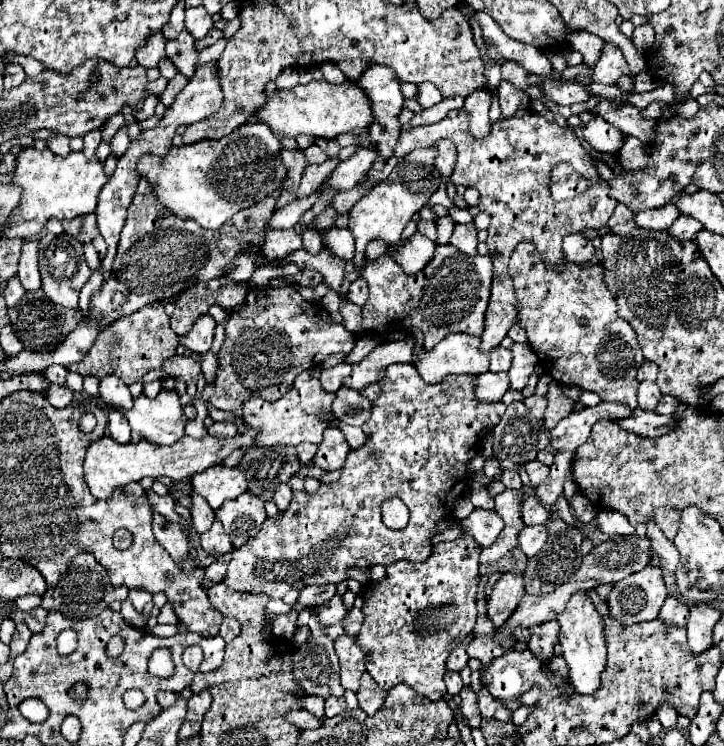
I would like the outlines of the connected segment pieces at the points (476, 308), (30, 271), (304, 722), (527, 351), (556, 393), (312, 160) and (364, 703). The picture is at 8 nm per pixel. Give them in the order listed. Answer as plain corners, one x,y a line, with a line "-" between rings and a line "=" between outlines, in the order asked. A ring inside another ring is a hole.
436,246
434,260
416,276
406,276
402,268
388,256
364,260
360,276
366,280
370,294
362,306
362,332
382,334
402,325
422,330
424,350
430,352
442,338
452,332
482,334
486,308
490,300
492,260
490,256
466,256
454,246
=
38,240
24,242
20,266
18,266
18,278
26,290
38,290
40,288
40,272
38,272
=
298,710
298,712
290,712
290,720
294,720
294,724
298,724
298,728
320,728
326,718
316,718
312,712
308,710
=
514,344
512,346
512,368
508,372
510,376
510,390
522,390
534,372
534,364
538,362
538,356
534,356
534,350
528,344
=
552,382
548,386
546,400
548,400
548,406
546,406
546,414
544,414
544,428
552,430
562,418
566,418
572,412
574,402
564,396
564,392
560,390
560,386
556,382
=
316,144
308,146
308,148
304,150
304,154
306,154
308,164
322,164
322,162
328,158
328,156
326,156
326,152
324,152
324,150
320,150
=
366,672
366,674
362,676
362,686
360,686
360,690
358,690
360,708
362,708
368,716
372,716
372,714
380,708
380,704
386,700
386,696
388,696
388,692
386,692
384,688
380,688
380,686
372,680
372,676

